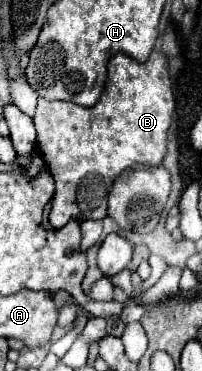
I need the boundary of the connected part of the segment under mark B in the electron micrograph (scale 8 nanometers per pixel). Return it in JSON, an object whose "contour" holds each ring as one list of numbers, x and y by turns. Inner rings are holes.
{"contour":[[154,51,146,63,138,63,124,53,116,53,108,63,106,91,92,107,40,97,32,117,36,127,34,151,44,159,44,165,56,185,50,225,60,229,70,219,104,219,108,189,112,189,114,179,124,169,136,163,162,163,172,115,172,83,166,59,158,51]]}

